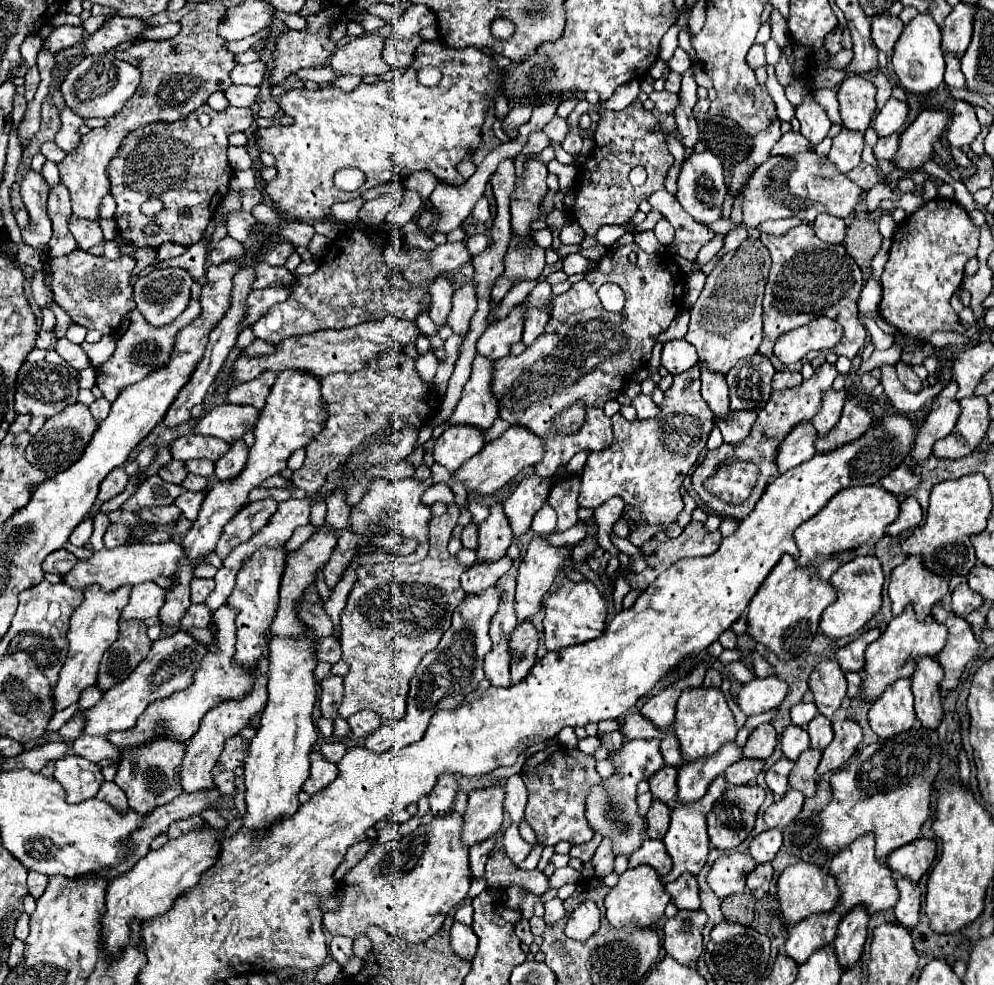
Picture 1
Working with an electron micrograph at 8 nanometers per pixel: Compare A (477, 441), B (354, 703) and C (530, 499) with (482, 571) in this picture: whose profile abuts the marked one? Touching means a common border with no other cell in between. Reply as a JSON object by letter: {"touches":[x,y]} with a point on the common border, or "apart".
{"A":"apart","B":{"touches":[460,581]},"C":"apart"}

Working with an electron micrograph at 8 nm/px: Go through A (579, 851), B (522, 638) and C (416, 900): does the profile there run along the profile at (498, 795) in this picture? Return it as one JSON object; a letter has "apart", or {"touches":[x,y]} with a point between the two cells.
{"A":"apart","B":"apart","C":{"touches":[462,822]}}

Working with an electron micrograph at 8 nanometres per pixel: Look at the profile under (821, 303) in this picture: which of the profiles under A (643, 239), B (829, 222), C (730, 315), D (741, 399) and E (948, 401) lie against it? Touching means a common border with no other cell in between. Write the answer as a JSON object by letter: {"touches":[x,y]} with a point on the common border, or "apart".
{"A":"apart","B":{"touches":[824,240]},"C":{"touches":[764,291]},"D":{"touches":[767,357]},"E":"apart"}

